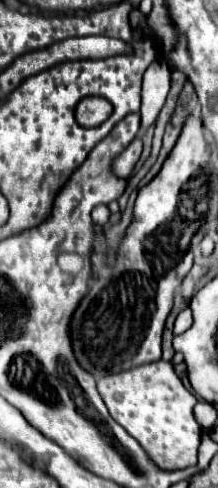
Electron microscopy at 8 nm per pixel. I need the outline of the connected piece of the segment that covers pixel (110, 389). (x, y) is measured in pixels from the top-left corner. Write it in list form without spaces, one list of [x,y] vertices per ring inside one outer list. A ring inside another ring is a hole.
[[[160,359],[156,363],[102,377],[98,381],[98,393],[102,395],[112,419],[144,447],[158,467],[178,469],[196,465],[200,445],[200,425],[192,415],[196,397],[182,385],[170,361]]]

